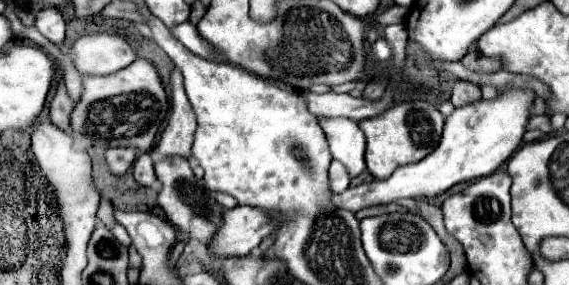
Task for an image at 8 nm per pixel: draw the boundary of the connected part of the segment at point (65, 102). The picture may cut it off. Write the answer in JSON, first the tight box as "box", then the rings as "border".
{"box":[50,81,74,131],"border":[[[64,81],[58,83],[58,93],[50,105],[50,119],[56,127],[60,127],[62,131],[70,131],[70,111],[74,109],[72,99],[66,93]]]}

